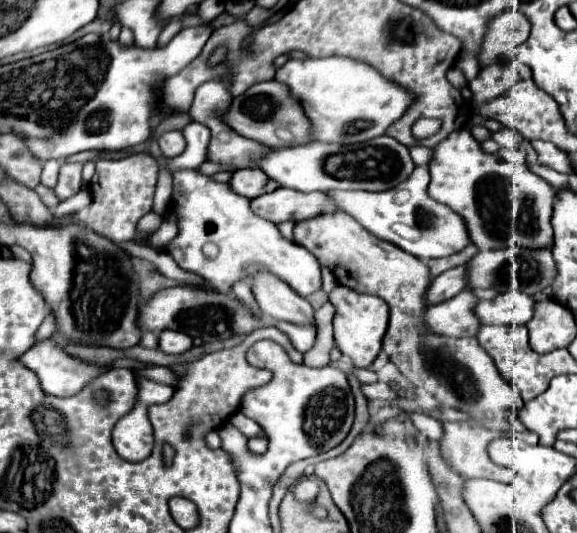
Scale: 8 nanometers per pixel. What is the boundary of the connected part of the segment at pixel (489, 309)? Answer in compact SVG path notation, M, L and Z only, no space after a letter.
M509 290L497 294L493 300L479 300L477 314L483 324L523 326L535 314L535 300L519 290Z

